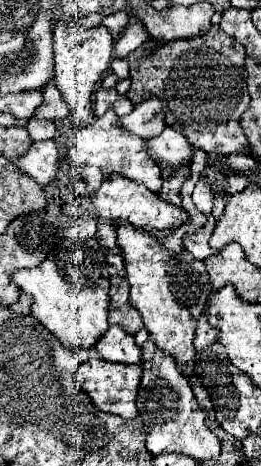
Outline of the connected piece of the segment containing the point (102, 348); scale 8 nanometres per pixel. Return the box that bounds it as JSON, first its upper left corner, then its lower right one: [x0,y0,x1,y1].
[95,326,143,364]

